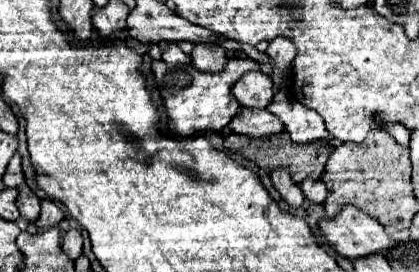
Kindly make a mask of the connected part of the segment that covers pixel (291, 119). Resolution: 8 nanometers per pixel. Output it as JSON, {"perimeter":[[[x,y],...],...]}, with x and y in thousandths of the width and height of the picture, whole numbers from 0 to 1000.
{"perimeter":[[[666,335],[652,364],[652,379],[637,393],[652,423],[661,423],[680,482],[695,496],[704,526],[742,526],[766,511],[795,511],[785,482],[776,474],[776,445],[757,408],[742,408],[723,393],[718,379],[704,379],[690,364],[675,335]]]}

